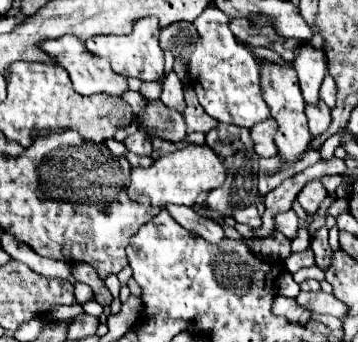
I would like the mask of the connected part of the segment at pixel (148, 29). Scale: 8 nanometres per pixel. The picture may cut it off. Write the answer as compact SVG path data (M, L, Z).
M147 16L147 18L141 18L139 22L135 22L131 34L125 34L125 36L111 34L111 36L89 38L89 42L85 42L85 46L89 48L89 52L93 52L97 56L107 56L107 60L111 62L111 66L117 74L127 76L127 78L139 78L143 82L151 82L151 80L159 80L163 76L163 62L165 62L157 36L159 36L157 18Z

